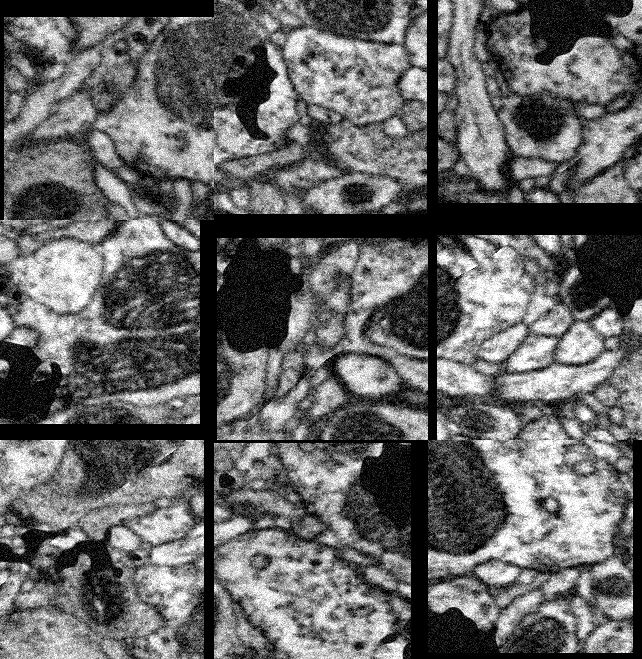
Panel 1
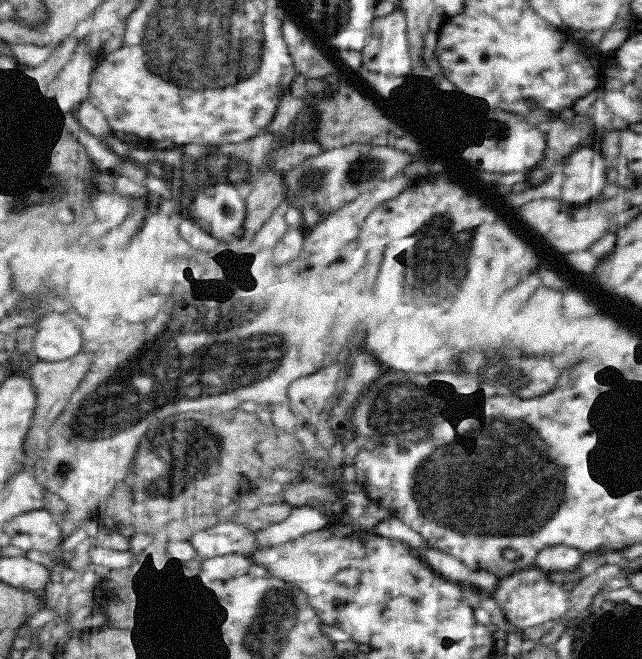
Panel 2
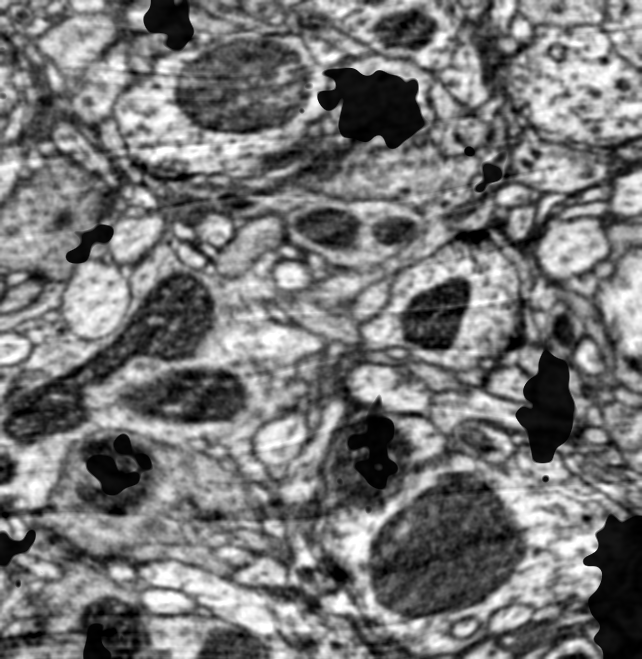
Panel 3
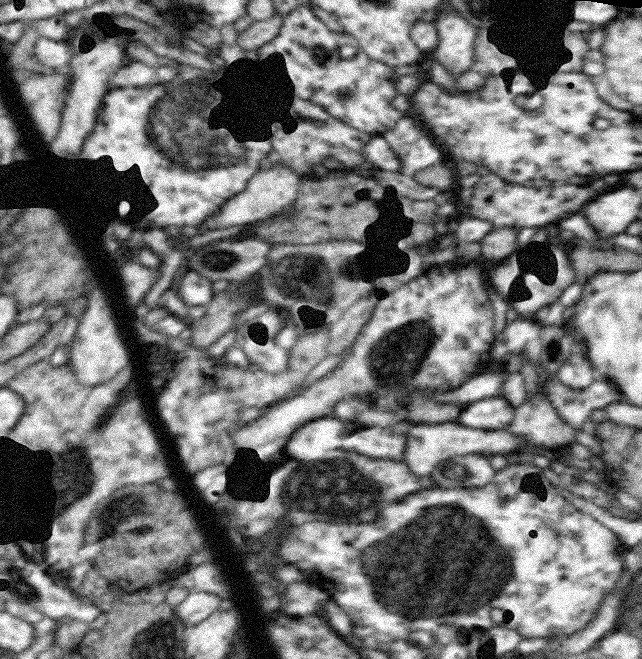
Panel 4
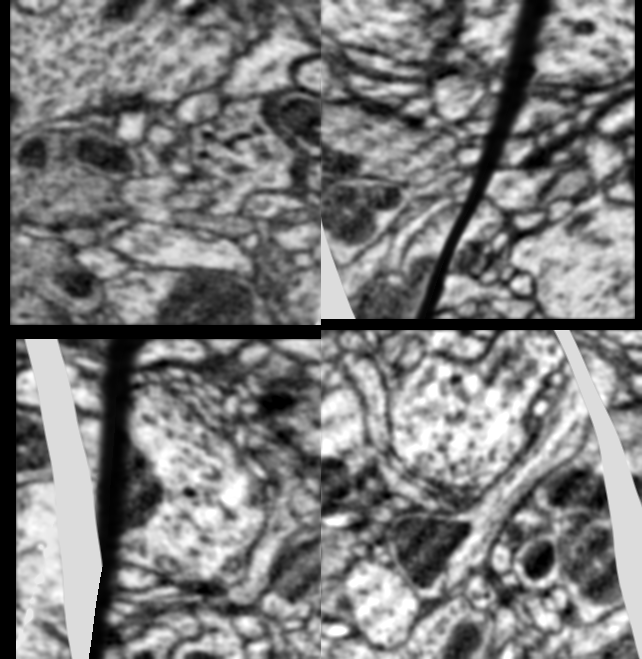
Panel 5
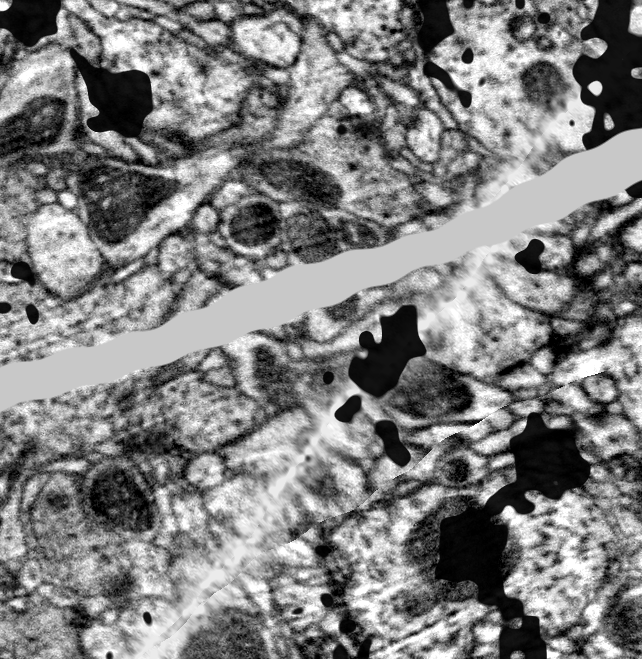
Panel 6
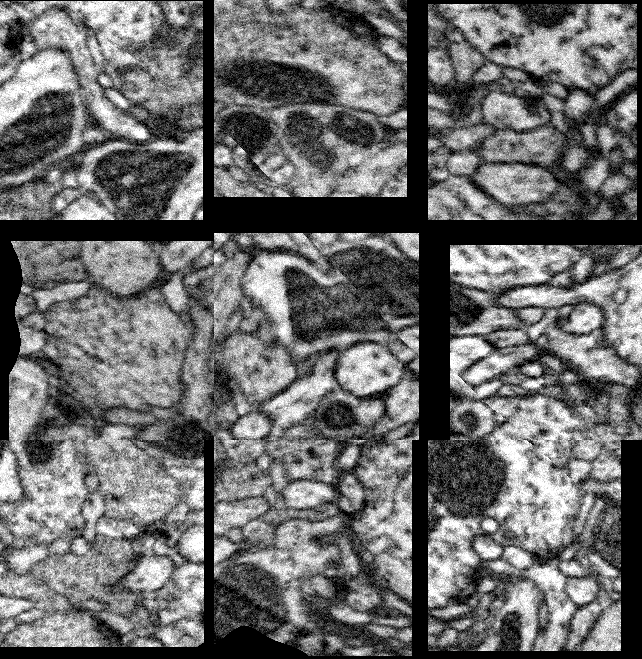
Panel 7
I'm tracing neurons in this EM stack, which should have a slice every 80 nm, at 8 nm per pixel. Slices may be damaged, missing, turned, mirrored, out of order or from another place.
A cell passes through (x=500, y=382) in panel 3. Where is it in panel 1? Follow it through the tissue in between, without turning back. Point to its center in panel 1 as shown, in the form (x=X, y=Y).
(x=537, y=352)

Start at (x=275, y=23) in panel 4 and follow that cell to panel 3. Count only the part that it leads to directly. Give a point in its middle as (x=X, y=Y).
(x=264, y=3)

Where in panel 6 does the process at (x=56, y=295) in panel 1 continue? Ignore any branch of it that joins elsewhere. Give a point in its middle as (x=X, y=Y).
(x=65, y=261)

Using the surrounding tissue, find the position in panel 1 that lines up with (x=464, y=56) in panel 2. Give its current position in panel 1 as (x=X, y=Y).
(x=509, y=51)

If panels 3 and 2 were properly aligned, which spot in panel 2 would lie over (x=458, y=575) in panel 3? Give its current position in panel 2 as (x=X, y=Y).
(x=502, y=502)

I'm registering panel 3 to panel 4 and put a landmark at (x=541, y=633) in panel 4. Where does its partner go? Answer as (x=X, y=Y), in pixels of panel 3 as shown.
(x=552, y=603)

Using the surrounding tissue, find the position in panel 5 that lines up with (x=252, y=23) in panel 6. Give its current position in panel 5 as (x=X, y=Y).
(x=520, y=334)

